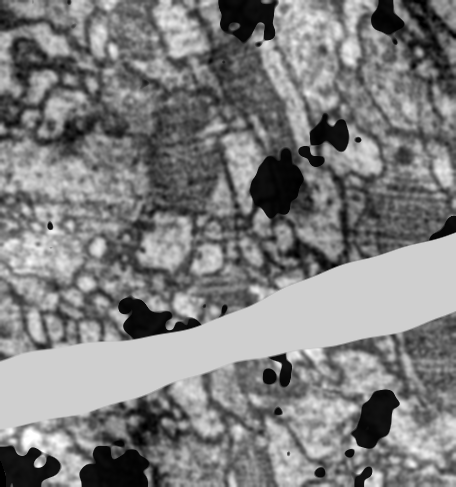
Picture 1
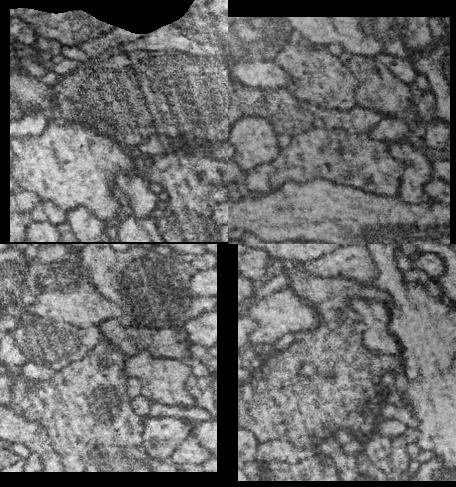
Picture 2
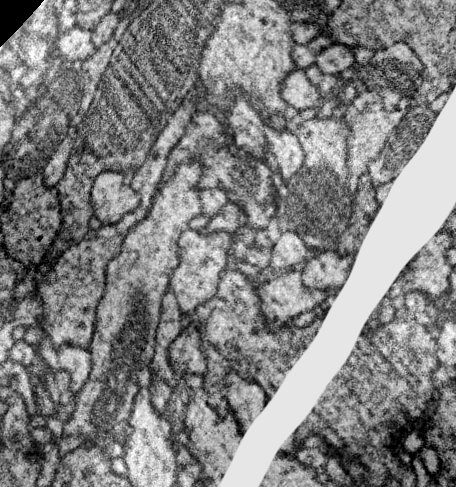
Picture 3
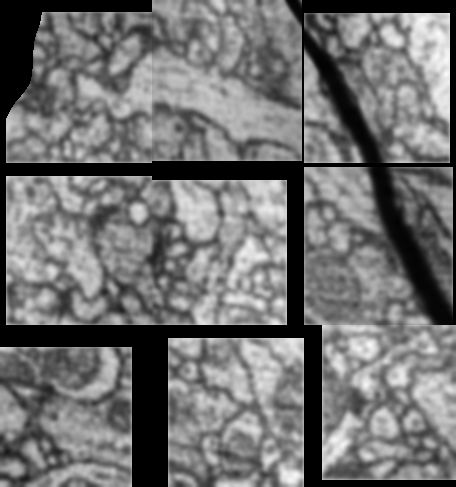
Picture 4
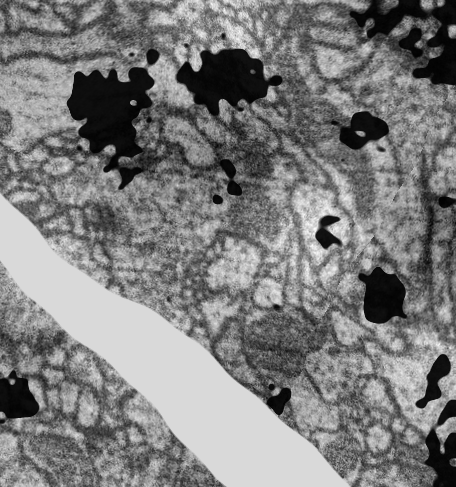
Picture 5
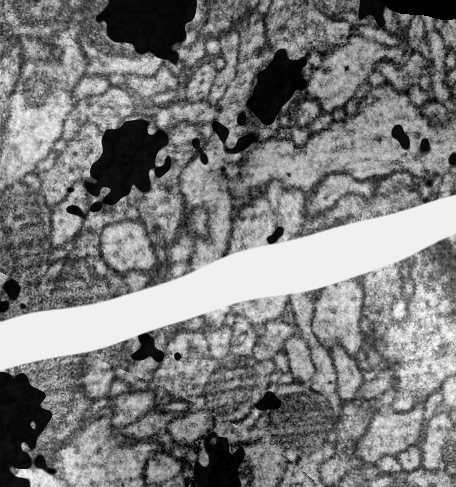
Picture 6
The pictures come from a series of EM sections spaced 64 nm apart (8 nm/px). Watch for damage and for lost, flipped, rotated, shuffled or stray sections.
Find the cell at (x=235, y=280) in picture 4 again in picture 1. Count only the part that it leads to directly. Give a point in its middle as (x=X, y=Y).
(x=208, y=259)

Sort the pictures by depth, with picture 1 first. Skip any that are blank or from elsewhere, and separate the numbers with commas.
1, 5, 3, 2, 6, 4

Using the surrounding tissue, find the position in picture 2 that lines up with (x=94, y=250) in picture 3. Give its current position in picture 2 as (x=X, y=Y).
(x=310, y=154)

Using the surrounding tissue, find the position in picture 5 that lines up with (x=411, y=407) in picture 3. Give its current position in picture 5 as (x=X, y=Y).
(x=113, y=247)

